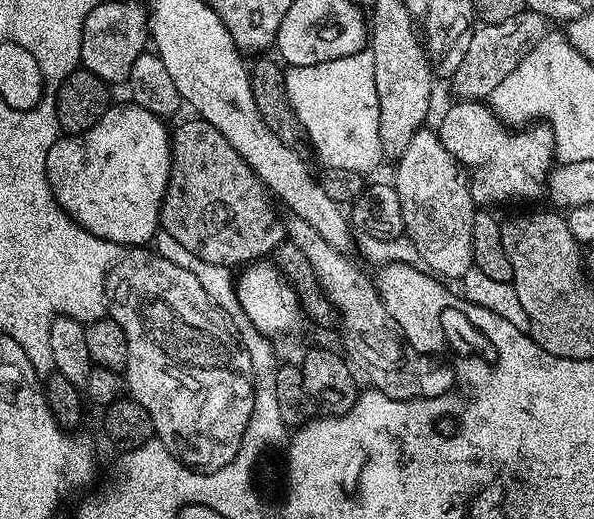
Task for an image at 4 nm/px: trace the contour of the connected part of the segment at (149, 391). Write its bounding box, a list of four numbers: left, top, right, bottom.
[105,248,255,471]

